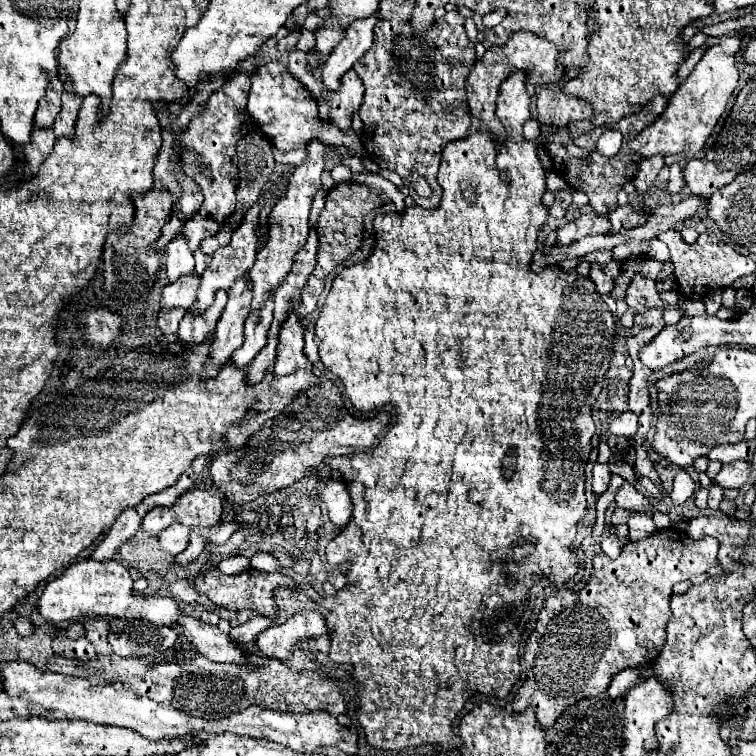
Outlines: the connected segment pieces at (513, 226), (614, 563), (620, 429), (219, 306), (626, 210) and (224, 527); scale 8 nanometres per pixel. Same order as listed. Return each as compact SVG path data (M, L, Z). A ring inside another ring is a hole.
M514 72L500 88L500 96L498 96L498 108L496 108L496 114L500 118L500 122L504 124L506 132L508 132L508 140L500 146L500 150L496 150L496 146L492 144L492 138L486 130L482 132L476 132L476 134L470 134L466 140L458 140L458 142L450 142L444 150L442 150L442 164L440 164L440 172L438 172L438 184L442 186L444 194L442 194L442 202L440 202L440 208L436 210L422 210L420 206L414 206L414 208L406 208L406 212L400 216L400 214L378 214L374 218L374 230L376 230L376 248L372 252L372 256L368 258L368 262L364 264L358 264L358 266L350 266L350 268L344 268L332 282L332 288L328 292L328 298L324 302L324 308L318 316L318 322L316 322L316 336L322 340L320 342L320 360L322 364L344 384L346 388L346 398L352 402L352 404L372 404L370 408L382 408L382 406L392 406L394 408L394 416L396 416L396 422L394 424L400 424L400 432L396 436L396 448L390 448L390 450L384 450L384 456L380 456L380 464L378 464L378 458L376 458L376 464L374 464L374 458L372 458L372 466L370 468L356 468L356 472L340 472L342 474L342 480L346 484L346 488L350 488L350 498L352 498L352 504L354 504L354 510L352 510L352 518L350 522L344 526L344 530L340 530L340 534L328 542L326 546L326 560L330 564L344 564L346 568L346 588L344 590L338 591L336 596L318 596L318 592L310 586L310 584L298 584L296 580L288 580L288 578L280 578L282 574L266 574L266 572L258 572L258 570L246 570L242 574L236 574L236 576L226 576L222 574L220 570L212 568L208 572L204 572L202 576L196 578L194 582L194 588L196 592L204 594L212 604L216 606L222 606L226 610L232 610L232 612L240 611L243 609L253 610L255 612L260 612L264 616L272 616L276 612L276 602L272 598L272 592L276 586L284 584L284 586L296 586L300 592L304 592L306 596L310 596L312 600L316 602L322 602L324 608L330 610L330 614L326 616L326 624L328 624L328 634L330 634L330 640L332 640L332 646L330 646L330 654L328 658L332 662L342 662L342 664L352 664L354 670L352 670L352 678L356 680L358 684L358 700L356 700L356 718L358 722L362 724L364 732L366 732L366 740L370 746L374 748L382 748L382 750L402 750L402 748L414 748L414 746L426 746L426 744L432 744L436 746L438 750L460 750L462 748L462 740L456 738L454 740L454 732L452 732L452 720L456 718L456 714L464 708L464 704L474 696L474 694L484 694L484 696L494 696L494 698L504 698L510 694L510 690L514 688L516 682L520 682L522 678L522 664L520 664L520 638L524 634L524 628L520 628L520 618L522 618L522 610L526 608L526 602L528 602L528 592L530 588L534 586L536 580L540 578L548 578L552 584L566 584L570 578L574 578L580 570L580 562L576 558L576 554L572 552L572 542L574 542L574 536L576 536L576 524L584 518L586 514L586 496L584 496L584 468L586 468L586 462L588 462L588 456L590 456L590 440L596 432L596 426L594 426L594 420L592 420L592 408L594 408L594 402L596 398L600 396L600 390L602 390L602 380L604 380L604 374L608 370L608 362L612 358L612 350L614 350L614 316L612 312L608 310L604 298L600 296L600 300L596 300L596 288L594 288L594 282L590 278L582 278L578 276L576 272L562 272L560 268L556 266L548 266L542 270L542 274L534 274L530 270L530 260L532 260L532 254L536 252L536 236L542 228L542 224L546 222L548 218L548 210L542 206L542 194L546 192L546 170L542 168L540 164L540 158L538 158L538 148L534 142L526 142L524 136L522 136L522 126L524 122L530 118L530 96L526 92L526 76L524 72ZM500 172L504 172L508 176L508 182L500 180ZM508 576L516 578L516 584L514 586L508 586Z
M658 530L644 540L628 542L616 560L610 560L606 554L598 554L594 558L592 576L582 590L556 590L552 596L546 598L544 608L540 610L538 626L524 646L526 678L512 700L512 710L524 712L528 706L532 706L538 724L542 728L552 728L568 706L580 702L572 698L572 692L576 692L576 688L580 688L580 692L588 692L588 696L598 696L608 690L614 674L626 668L652 666L654 658L664 648L662 644L666 640L666 624L672 616L668 608L672 586L676 582L704 574L712 566L718 566L716 554L718 542L714 538L706 536L698 542L692 542L686 534L678 534L672 530Z
M622 412L610 422L610 434L616 436L634 436L638 430L638 418L634 412Z
M224 290L216 292L216 300L204 316L184 316L178 328L178 342L182 346L194 346L194 344L204 344L208 340L208 334L214 332L216 320L220 318L224 306L228 302L228 294Z
M620 206L618 210L608 214L608 220L612 224L612 230L608 234L618 234L636 226L642 226L648 216L642 210L634 210L634 206Z
M235 522L230 523L219 523L208 530L208 538L210 538L210 542L218 542L218 544L222 544L222 542L226 542L236 530L238 530L238 526L236 526Z

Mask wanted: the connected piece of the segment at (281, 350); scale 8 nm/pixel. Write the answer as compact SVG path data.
M300 302L294 304L292 316L288 316L288 320L284 322L284 328L280 328L274 376L284 376L284 372L294 372L298 368L316 368L302 352L304 330L302 330L300 320L296 316L296 308L300 308Z

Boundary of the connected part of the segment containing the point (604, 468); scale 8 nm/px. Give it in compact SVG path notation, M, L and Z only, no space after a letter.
M597 461L593 464L592 469L592 489L596 494L602 494L608 488L610 482L610 470L608 470L608 463L600 464Z

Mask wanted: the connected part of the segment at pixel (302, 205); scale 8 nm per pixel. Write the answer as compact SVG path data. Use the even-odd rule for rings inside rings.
M312 138L306 146L306 160L294 168L294 172L290 174L290 184L288 184L288 192L286 192L286 198L280 200L274 208L272 208L272 214L270 214L270 236L268 236L268 242L266 246L258 252L256 256L256 264L250 268L248 276L252 278L254 282L254 288L252 288L252 312L260 310L270 294L284 282L284 278L288 276L288 272L292 270L292 264L294 264L294 258L296 258L296 252L304 246L304 240L308 238L308 214L310 214L310 204L312 204L312 198L314 194L318 192L318 188L322 186L320 184L320 174L324 170L324 162L326 162L326 146Z

